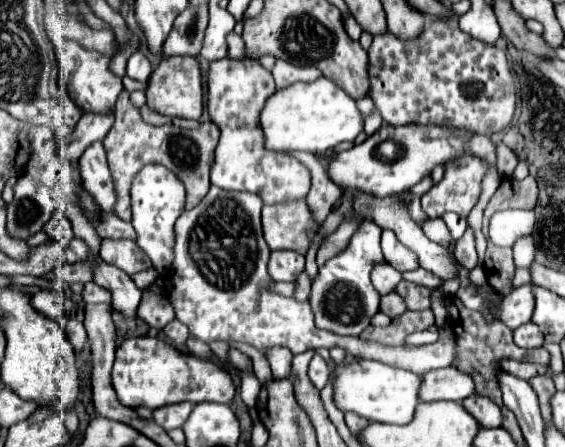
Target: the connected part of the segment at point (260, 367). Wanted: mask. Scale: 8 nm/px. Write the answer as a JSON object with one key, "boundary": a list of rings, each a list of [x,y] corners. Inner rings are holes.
{"boundary":[[[232,342],[232,346],[236,346],[240,352],[246,352],[246,354],[252,358],[254,374],[256,374],[256,378],[258,378],[262,384],[266,384],[266,382],[272,380],[270,364],[268,364],[266,356],[264,356],[260,350],[256,350],[252,344],[246,344],[246,342]]]}

